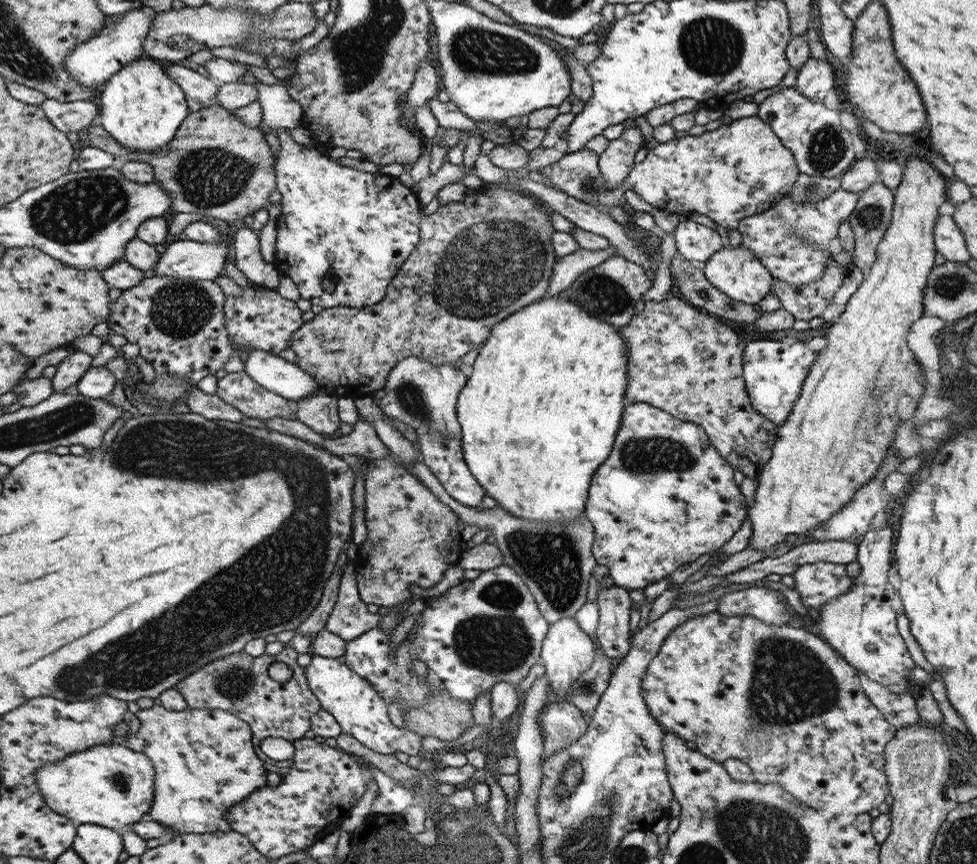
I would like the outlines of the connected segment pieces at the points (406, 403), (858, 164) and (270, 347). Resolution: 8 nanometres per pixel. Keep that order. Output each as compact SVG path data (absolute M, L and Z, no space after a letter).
M404 357L387 377L385 386L386 395L377 401L377 405L385 412L389 418L395 418L414 429L419 442L418 451L420 460L434 473L434 476L442 483L445 491L455 498L460 504L472 508L483 509L482 504L482 484L470 472L463 457L462 429L458 422L457 400L460 391L467 383L466 374L455 368L453 363L434 363L425 361L421 357Z
M864 157L855 160L839 177L840 188L860 193L878 181L878 169L878 160L876 158Z
M261 285L242 288L241 296L226 295L224 322L238 349L263 350L277 355L290 348L296 330L303 326L303 311L296 301L284 298L278 290Z

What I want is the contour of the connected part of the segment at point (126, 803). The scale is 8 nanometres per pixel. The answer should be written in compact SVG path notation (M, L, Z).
M112 743L97 744L65 760L45 764L35 772L35 781L44 801L58 814L66 815L77 824L98 824L116 830L148 818L155 802L156 774L147 755Z

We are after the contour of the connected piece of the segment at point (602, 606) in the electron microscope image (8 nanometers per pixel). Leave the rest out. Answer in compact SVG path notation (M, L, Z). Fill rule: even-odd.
M612 584L610 588L600 588L595 600L599 610L599 621L595 632L604 655L614 664L624 662L631 652L630 612L633 602L630 601L627 588Z

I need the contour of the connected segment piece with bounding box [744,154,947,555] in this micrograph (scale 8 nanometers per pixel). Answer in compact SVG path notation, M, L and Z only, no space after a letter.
M907 154L903 164L906 169L902 183L894 190L891 221L877 246L874 264L850 296L840 318L827 329L828 345L814 359L794 409L778 426L774 455L757 477L756 502L747 514L752 522L752 537L744 550L760 550L771 555L776 544L784 545L788 536L808 534L824 526L884 462L902 421L897 409L900 398L921 398L925 393L919 377L919 362L907 338L910 326L923 314L924 291L937 253L933 230L940 215L938 208L947 201L947 192L944 179L926 161L912 159Z

